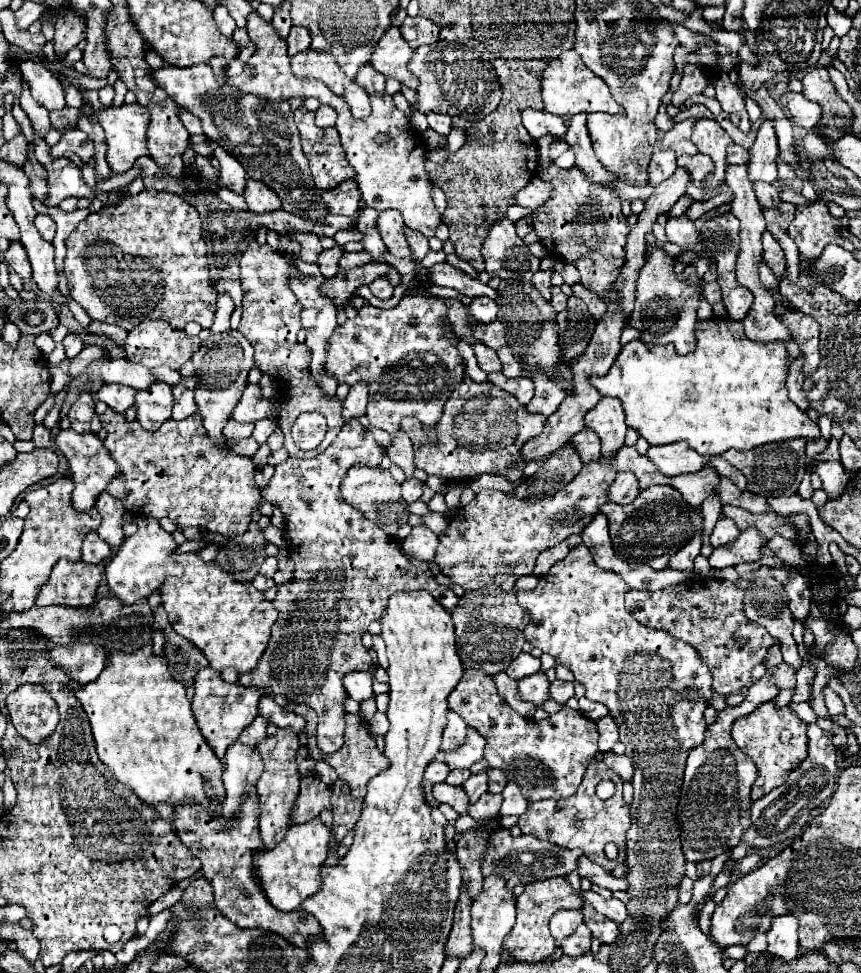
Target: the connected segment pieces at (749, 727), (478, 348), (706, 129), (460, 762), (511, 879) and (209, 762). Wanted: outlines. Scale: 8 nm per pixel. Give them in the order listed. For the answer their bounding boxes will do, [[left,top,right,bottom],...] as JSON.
[[732,702,808,800],[474,342,502,374],[692,118,732,190],[446,728,486,768],[480,830,582,890],[76,642,224,814]]

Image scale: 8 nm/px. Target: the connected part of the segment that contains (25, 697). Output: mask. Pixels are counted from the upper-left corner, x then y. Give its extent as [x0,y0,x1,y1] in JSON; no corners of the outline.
[6,684,58,744]

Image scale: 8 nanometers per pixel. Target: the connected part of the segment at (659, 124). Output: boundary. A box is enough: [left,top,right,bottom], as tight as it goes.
[655,104,674,132]

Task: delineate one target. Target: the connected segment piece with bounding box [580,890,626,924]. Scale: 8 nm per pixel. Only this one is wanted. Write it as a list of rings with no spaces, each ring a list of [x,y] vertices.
[[[580,890],[580,902],[582,902],[582,906],[584,906],[584,904],[590,904],[590,906],[596,908],[600,914],[612,918],[612,920],[618,922],[618,924],[622,924],[624,918],[626,918],[626,906],[624,906],[620,900],[616,900],[616,898],[604,900],[600,894],[596,894],[596,892],[592,892],[592,890]]]

